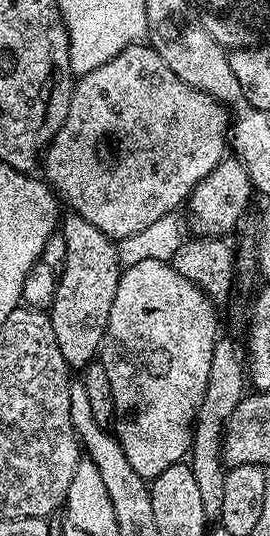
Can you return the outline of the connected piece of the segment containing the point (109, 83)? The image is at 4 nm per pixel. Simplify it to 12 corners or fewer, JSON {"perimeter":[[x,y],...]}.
{"perimeter":[[152,44],[76,78],[43,177],[114,239],[227,153]]}

